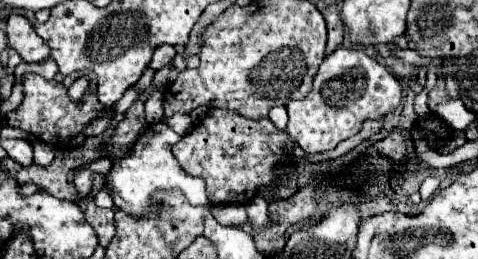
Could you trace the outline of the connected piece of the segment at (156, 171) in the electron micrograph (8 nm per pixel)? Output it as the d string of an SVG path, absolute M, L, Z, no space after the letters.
M156 122L149 124L143 134L140 135L138 141L132 146L132 152L122 158L108 174L108 184L110 184L110 192L114 198L114 204L118 210L124 210L132 216L144 216L152 210L156 210L150 202L150 194L154 190L168 190L168 188L180 188L186 198L192 202L192 206L204 206L210 208L210 202L206 198L206 184L202 178L194 178L188 176L178 160L172 154L172 144L176 144L180 140L180 136L166 126L166 122Z

